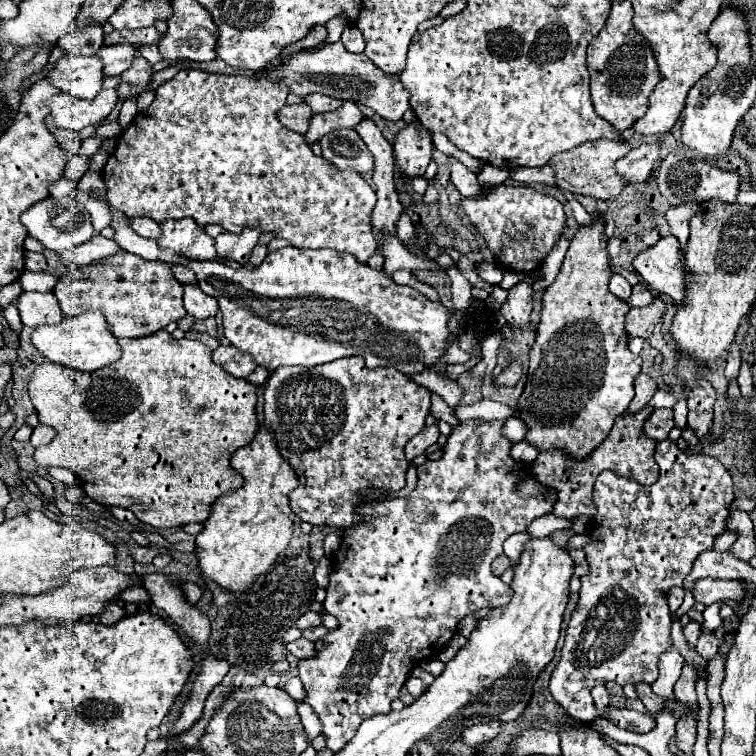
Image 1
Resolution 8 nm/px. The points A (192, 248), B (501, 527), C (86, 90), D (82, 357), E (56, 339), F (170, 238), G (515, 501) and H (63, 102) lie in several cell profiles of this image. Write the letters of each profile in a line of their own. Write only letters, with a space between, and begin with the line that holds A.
A F
B G
C
D E
H

